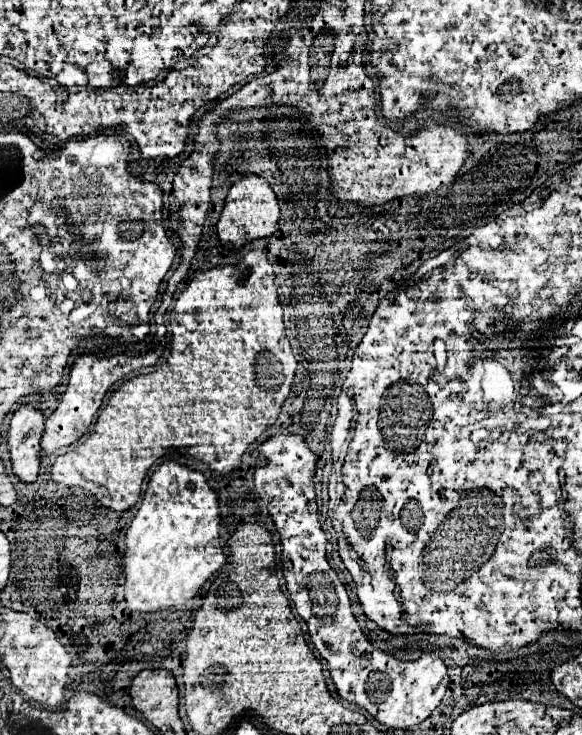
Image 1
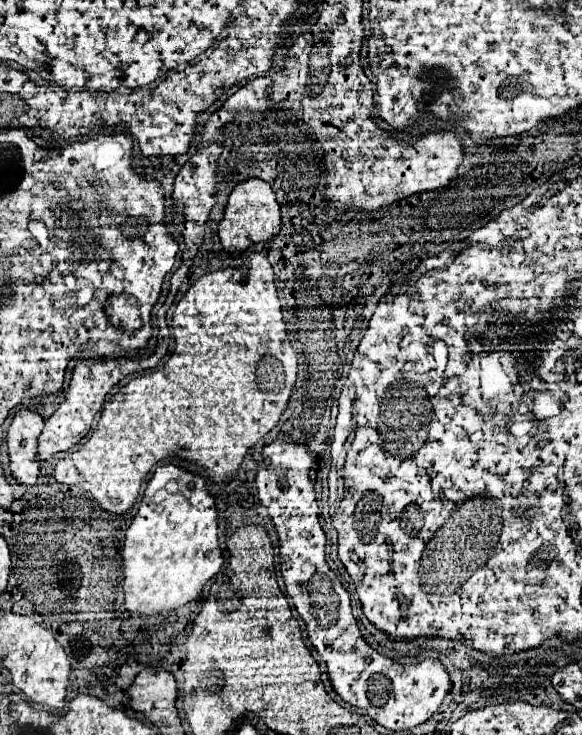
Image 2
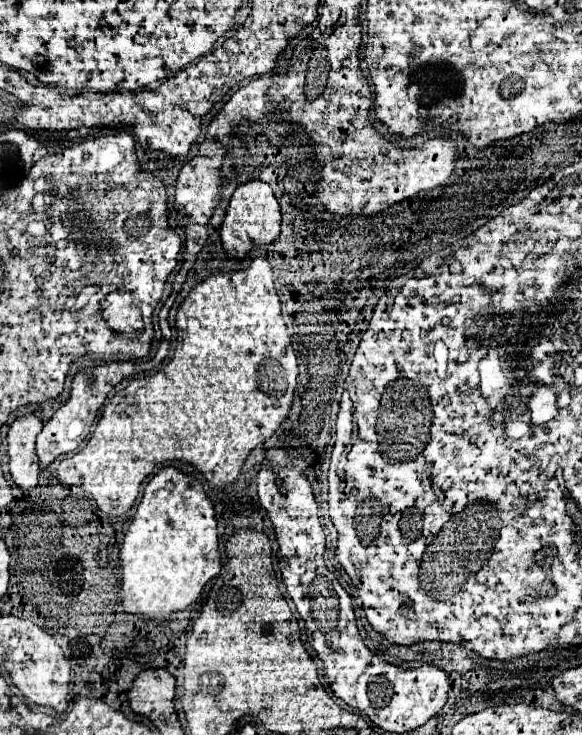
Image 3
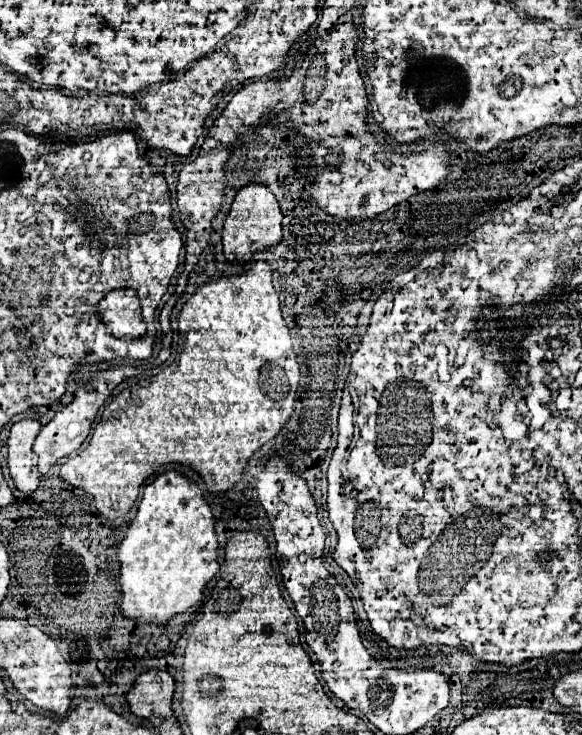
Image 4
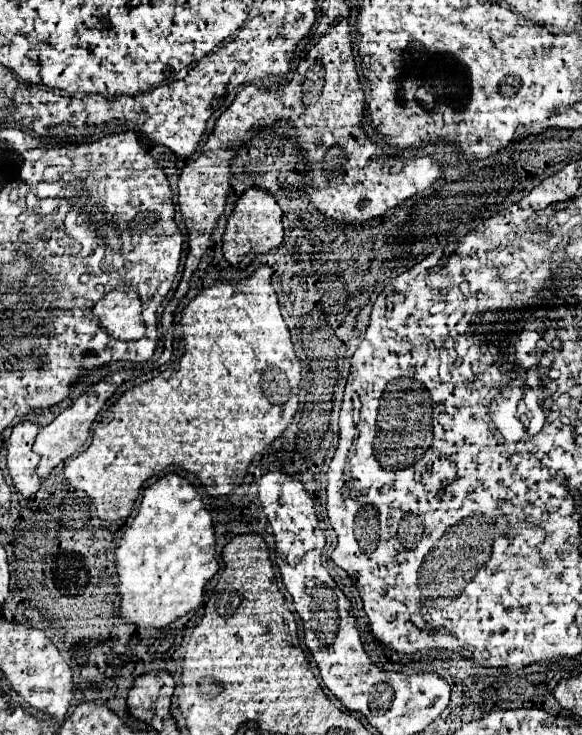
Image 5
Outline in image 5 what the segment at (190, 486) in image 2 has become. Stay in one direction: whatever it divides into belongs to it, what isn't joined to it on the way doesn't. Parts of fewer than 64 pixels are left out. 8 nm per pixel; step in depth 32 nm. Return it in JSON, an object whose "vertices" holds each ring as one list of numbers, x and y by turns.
{"vertices":[[168,474,144,490,140,510,130,528,124,532,116,550,116,572,120,618,126,624,134,624,142,630,164,630,180,616,186,616,188,612,200,608,204,586,218,572,218,562,214,558,214,528,210,512,206,510,198,488,176,474]]}

